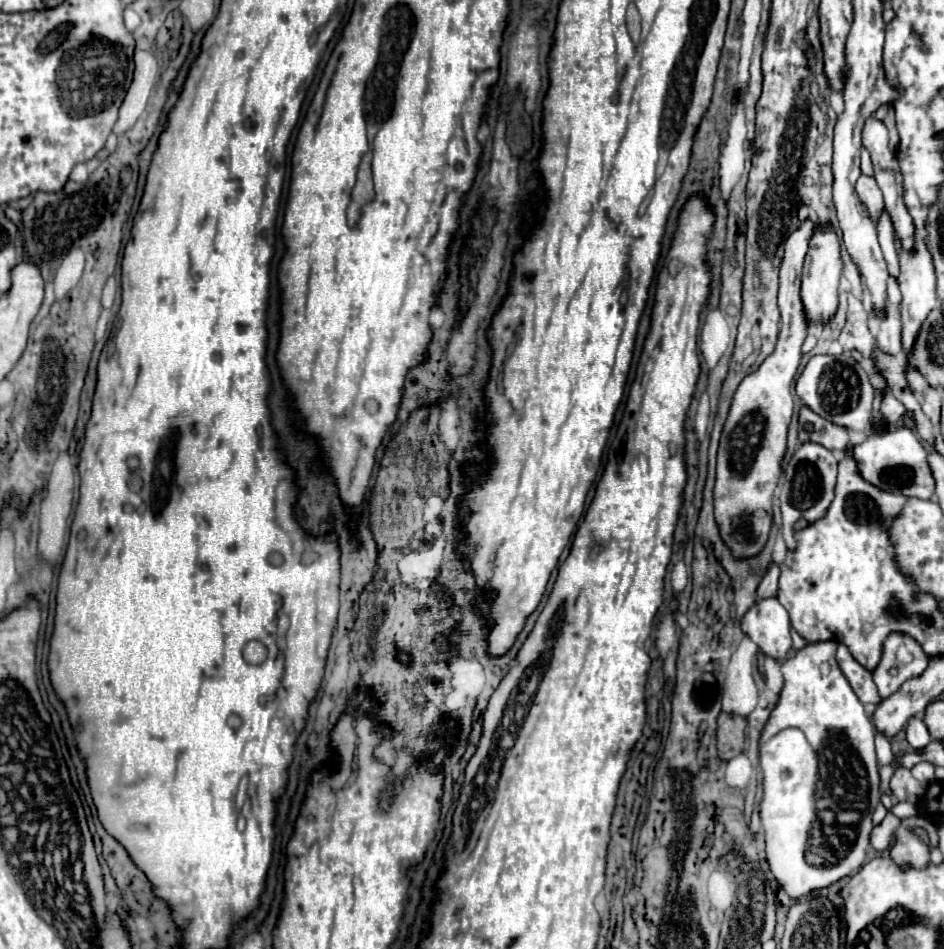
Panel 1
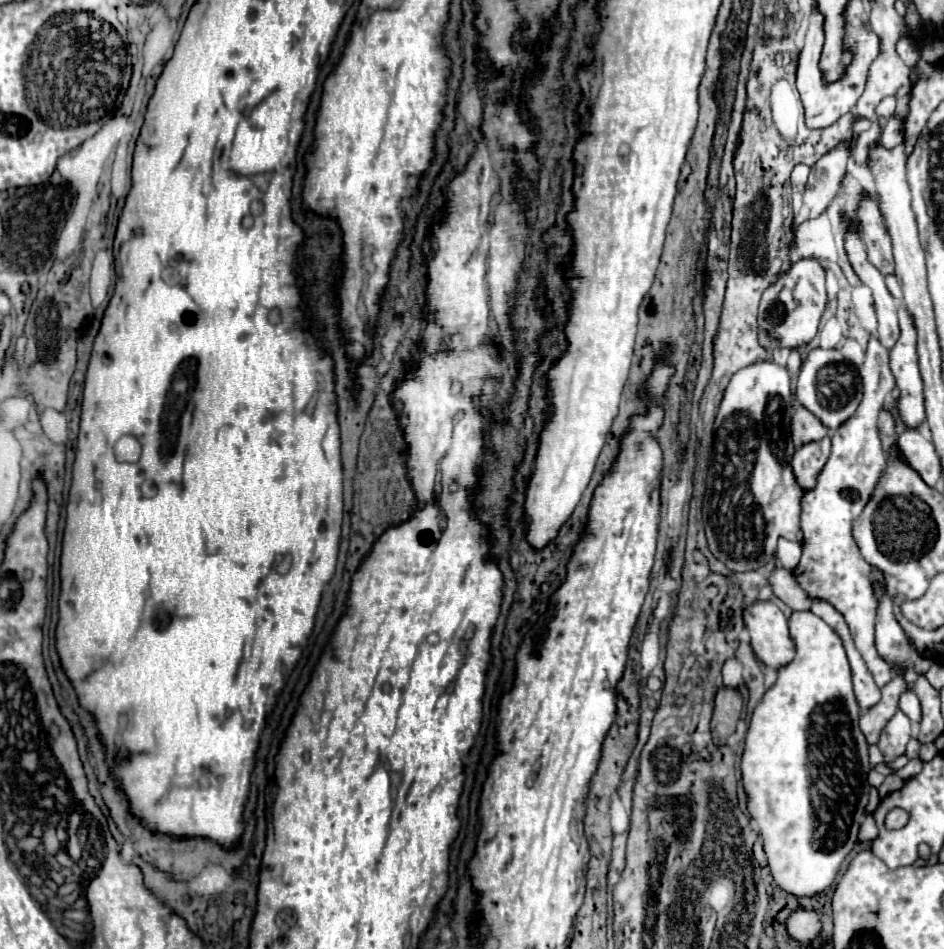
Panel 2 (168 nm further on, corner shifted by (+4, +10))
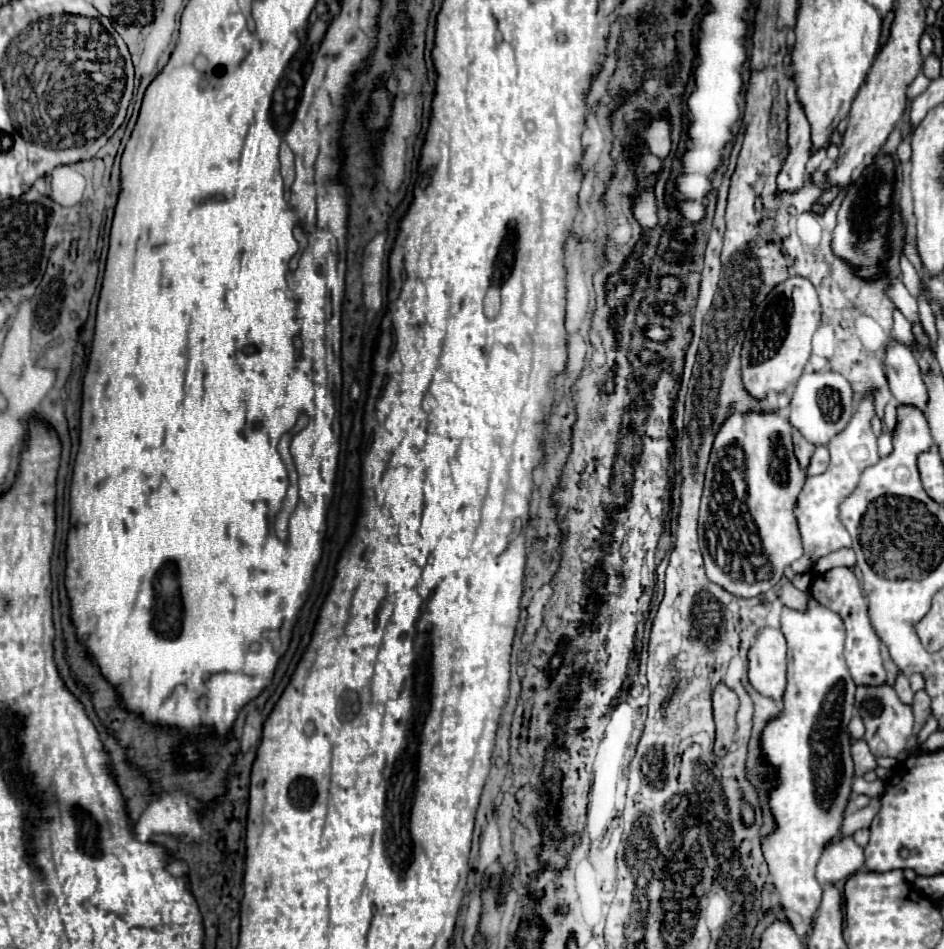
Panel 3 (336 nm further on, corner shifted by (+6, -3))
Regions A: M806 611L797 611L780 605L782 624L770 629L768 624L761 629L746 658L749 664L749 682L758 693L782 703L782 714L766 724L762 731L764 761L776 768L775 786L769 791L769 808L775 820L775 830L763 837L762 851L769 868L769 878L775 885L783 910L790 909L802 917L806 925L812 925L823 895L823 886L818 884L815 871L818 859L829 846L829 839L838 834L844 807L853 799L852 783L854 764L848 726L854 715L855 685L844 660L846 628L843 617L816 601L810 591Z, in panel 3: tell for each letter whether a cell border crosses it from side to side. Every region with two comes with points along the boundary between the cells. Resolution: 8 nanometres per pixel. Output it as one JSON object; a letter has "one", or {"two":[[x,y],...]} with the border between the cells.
{"A":{"two":[[779,625],[786,643],[786,686],[780,699],[781,702]]}}

